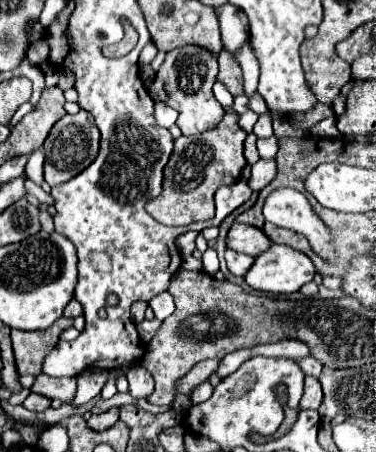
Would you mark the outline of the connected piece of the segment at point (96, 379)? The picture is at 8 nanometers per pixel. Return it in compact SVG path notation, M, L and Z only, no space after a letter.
M87 369L79 375L79 387L77 387L77 395L75 401L71 401L73 405L83 405L87 401L91 401L95 395L101 393L105 381L107 381L107 371L101 369Z

